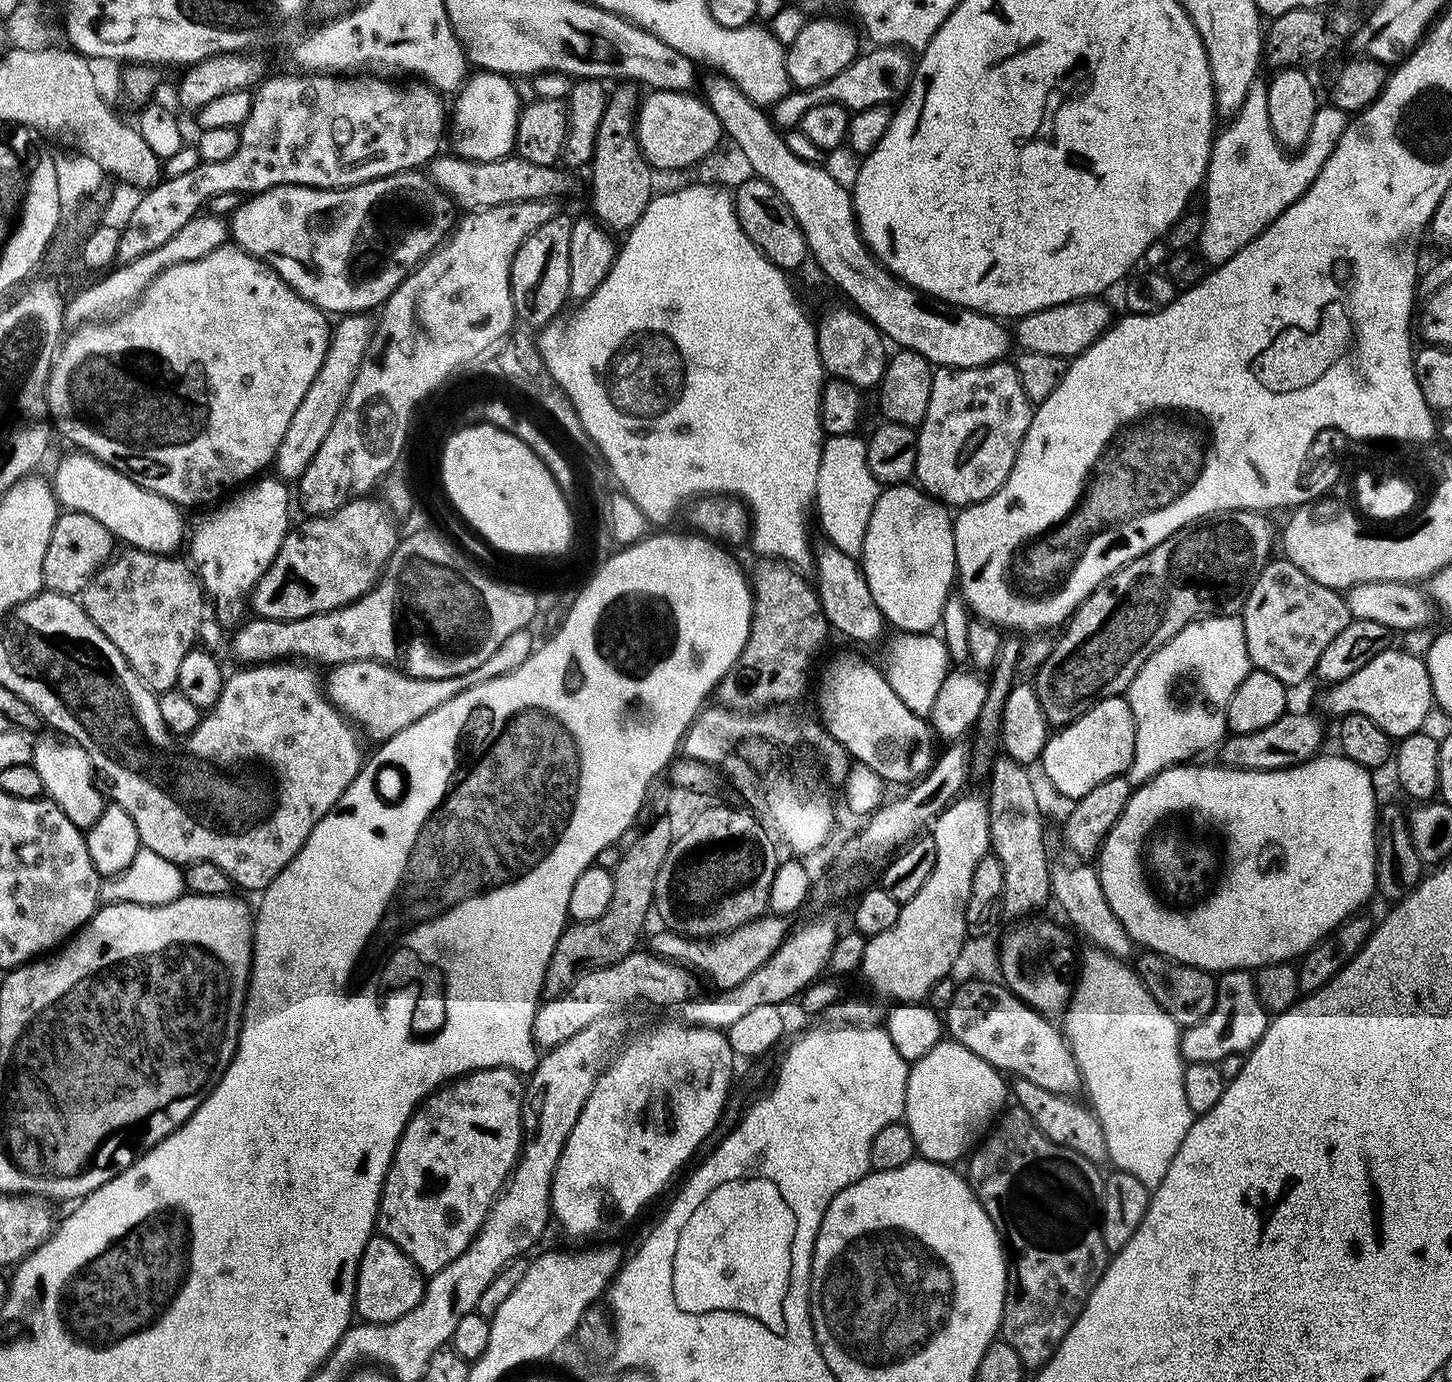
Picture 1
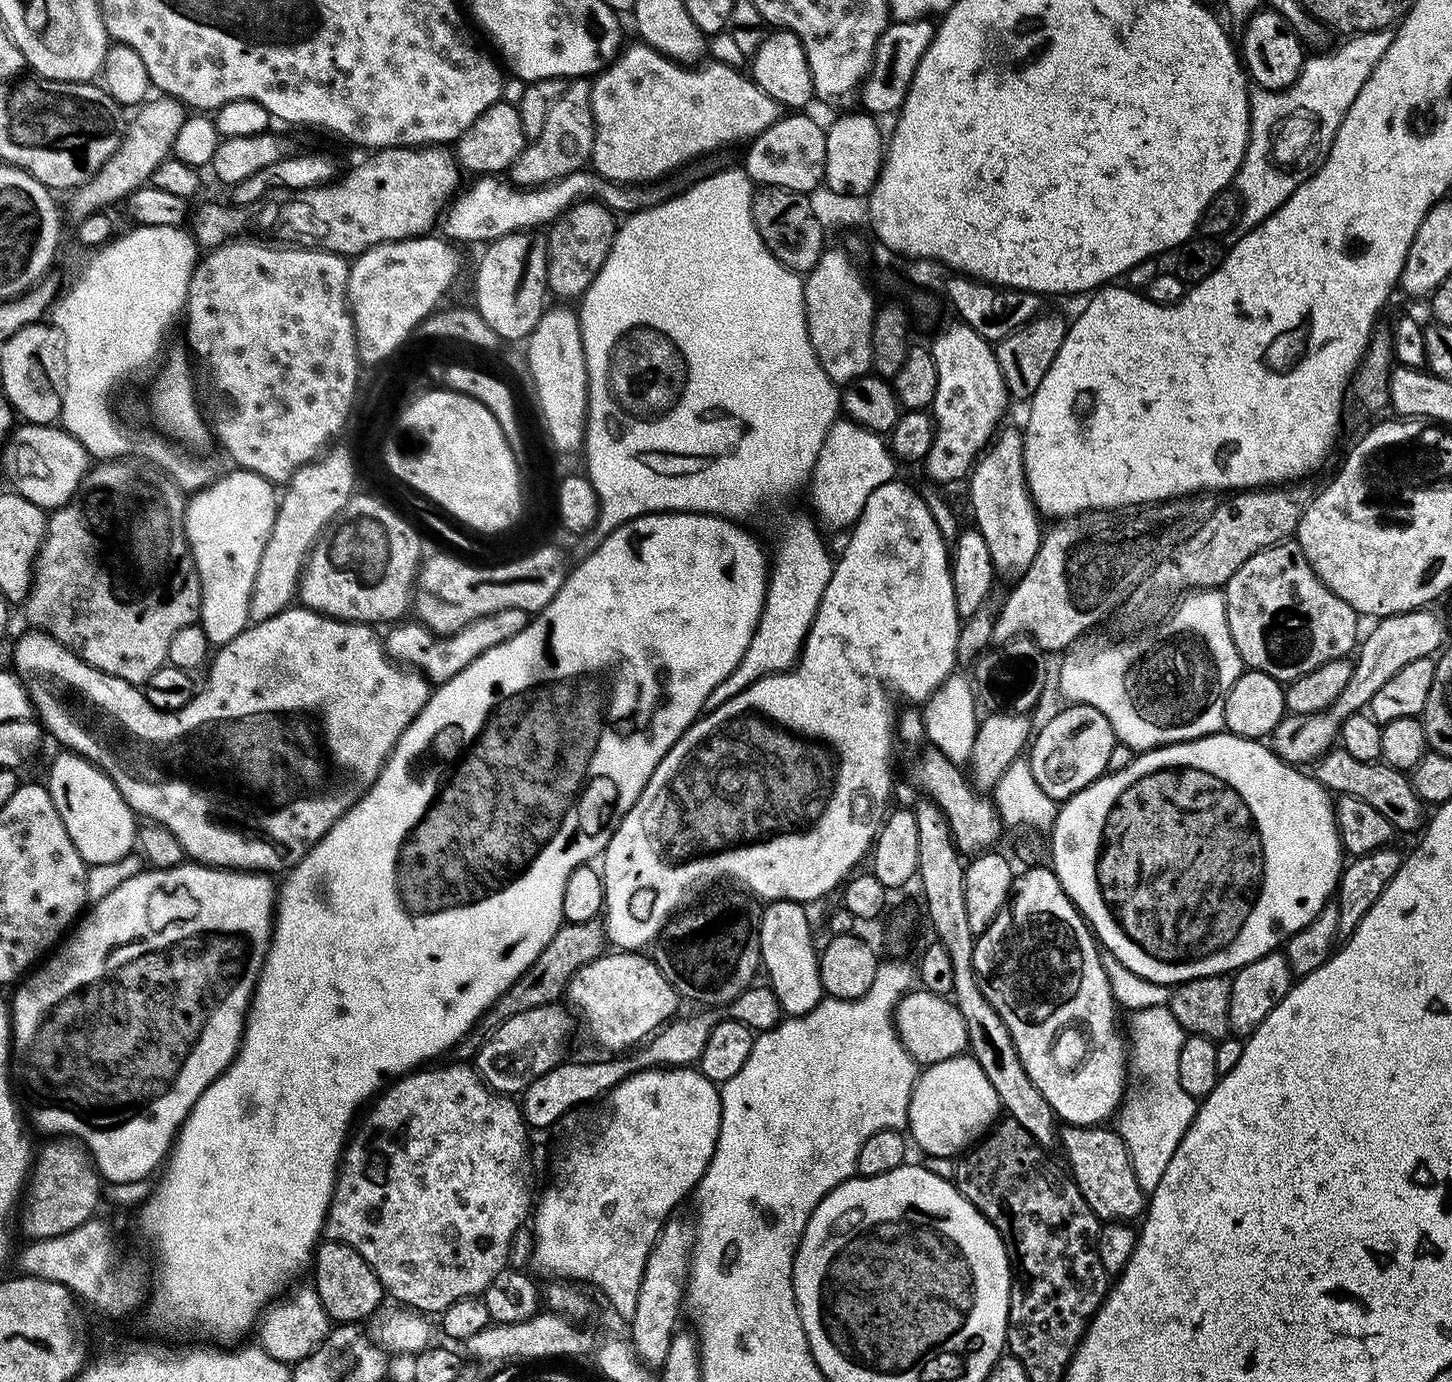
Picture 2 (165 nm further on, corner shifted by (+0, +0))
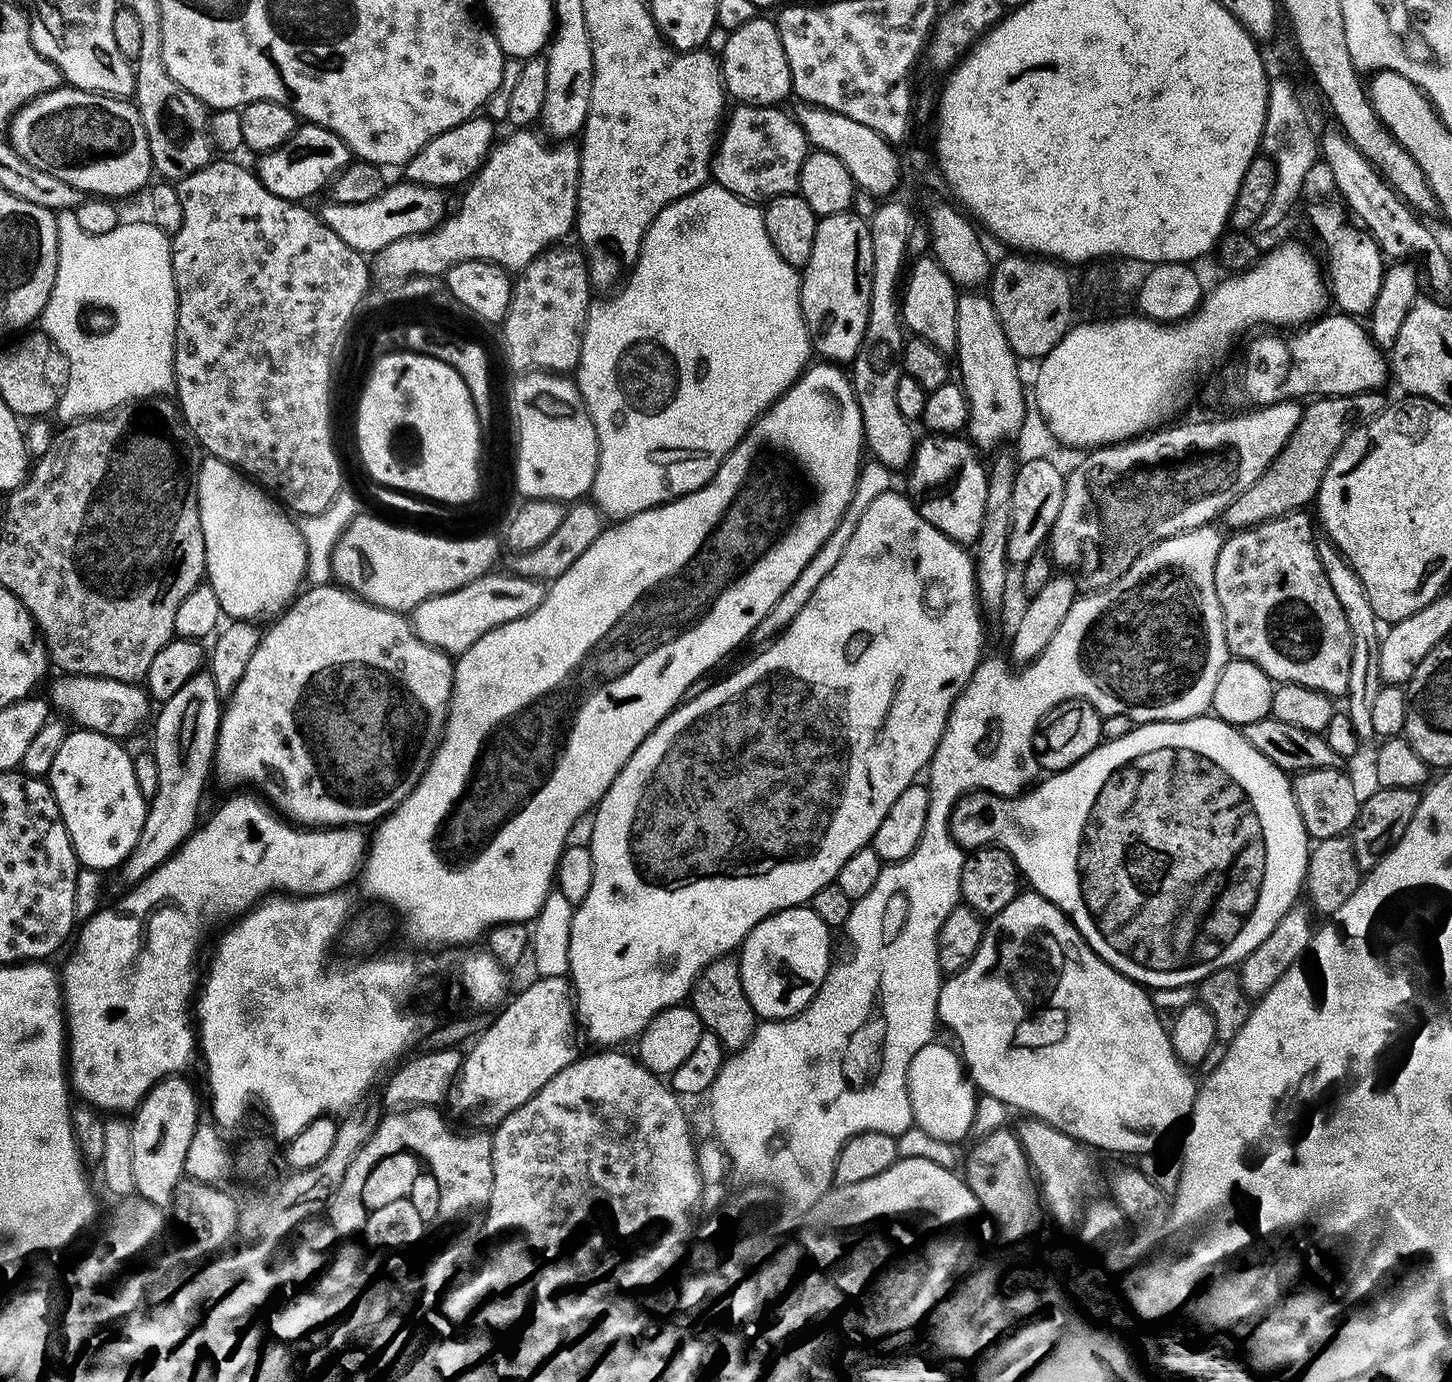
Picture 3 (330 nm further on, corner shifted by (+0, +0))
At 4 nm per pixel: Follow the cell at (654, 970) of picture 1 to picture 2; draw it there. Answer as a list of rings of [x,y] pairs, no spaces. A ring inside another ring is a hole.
[[[555,1002],[524,1010],[495,1025],[491,1029],[492,1037],[474,1056],[475,1067],[485,1083],[501,1094],[523,1093],[528,1084],[565,1059],[564,1039],[572,1032],[571,1015],[563,1003]],[[500,1072],[508,1076],[500,1076]]]

